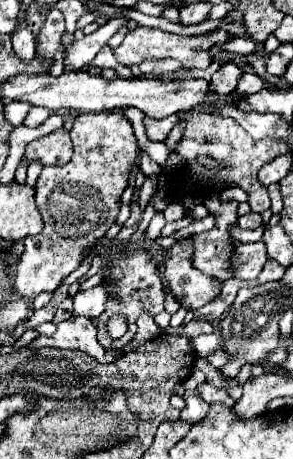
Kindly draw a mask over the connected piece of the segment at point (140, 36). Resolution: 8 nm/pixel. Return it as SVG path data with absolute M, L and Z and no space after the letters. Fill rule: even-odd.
M139 27L135 31L129 31L125 41L113 51L119 63L125 65L139 65L143 59L147 57L173 57L179 59L181 63L185 63L185 67L197 67L197 69L207 69L211 63L211 55L209 55L209 45L205 41L205 35L199 37L185 37L185 35L175 35L175 33L165 33L161 29L151 29L151 27Z

